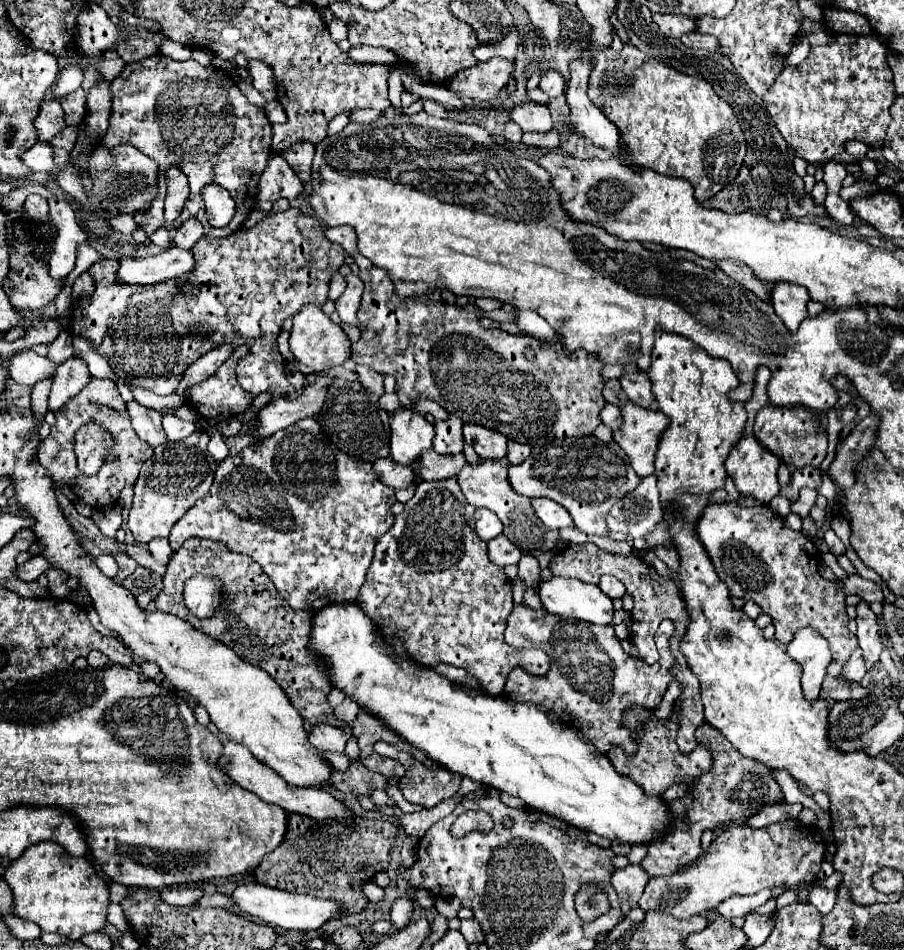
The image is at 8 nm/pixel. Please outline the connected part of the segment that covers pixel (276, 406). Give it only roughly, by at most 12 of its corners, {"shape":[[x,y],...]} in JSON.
{"shape":[[319,376],[297,398],[267,404],[251,432],[265,440],[323,408],[329,376]]}

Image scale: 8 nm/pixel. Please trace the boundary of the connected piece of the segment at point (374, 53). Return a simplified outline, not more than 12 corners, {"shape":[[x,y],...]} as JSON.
{"shape":[[351,46],[349,56],[357,62],[395,64],[393,50]]}

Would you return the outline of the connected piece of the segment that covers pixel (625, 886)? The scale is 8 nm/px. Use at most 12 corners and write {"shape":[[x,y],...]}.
{"shape":[[641,864],[615,870],[619,922],[637,906],[649,878]]}

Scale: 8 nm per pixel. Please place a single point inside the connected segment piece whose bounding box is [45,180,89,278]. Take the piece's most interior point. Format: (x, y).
(69, 234)

